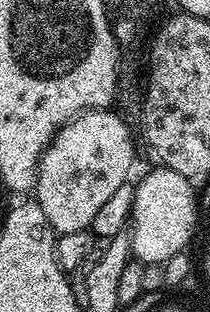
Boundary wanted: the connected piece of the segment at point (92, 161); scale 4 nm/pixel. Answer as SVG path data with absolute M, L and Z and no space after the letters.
M92 109L63 125L38 161L36 204L48 215L55 234L90 229L96 211L112 199L116 187L127 184L134 165L130 129L110 109Z

